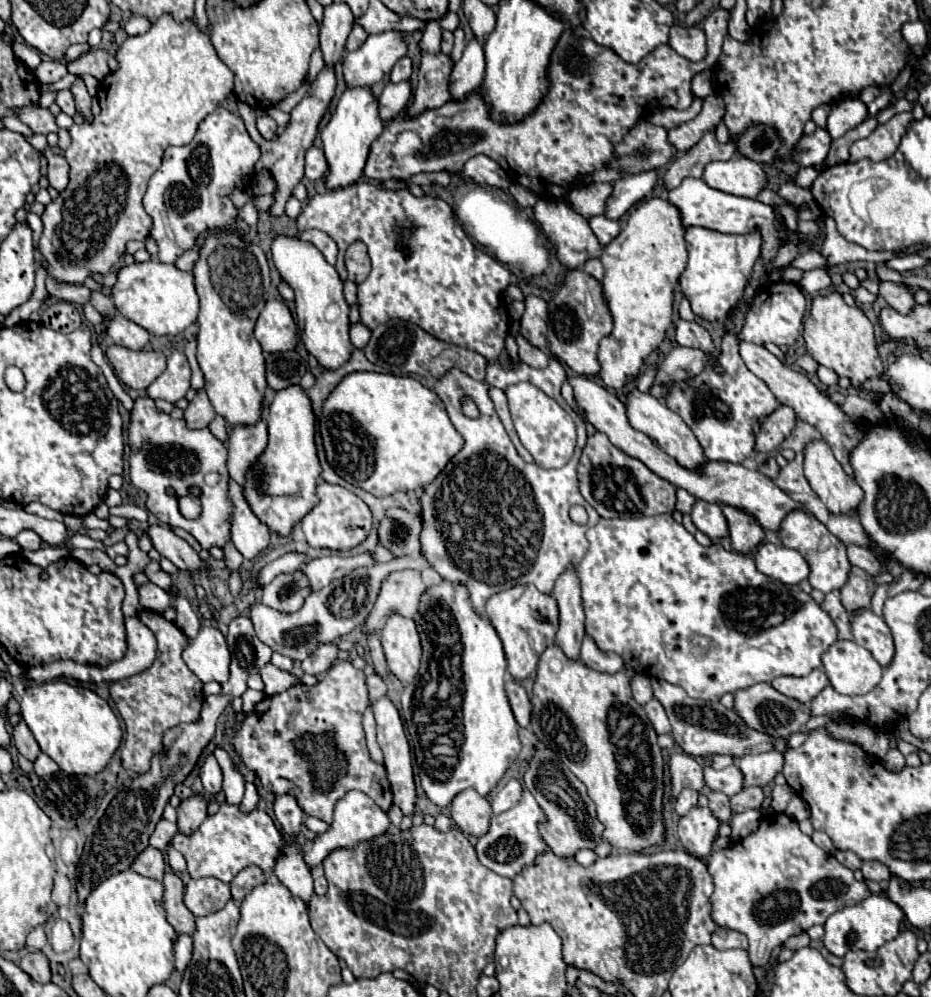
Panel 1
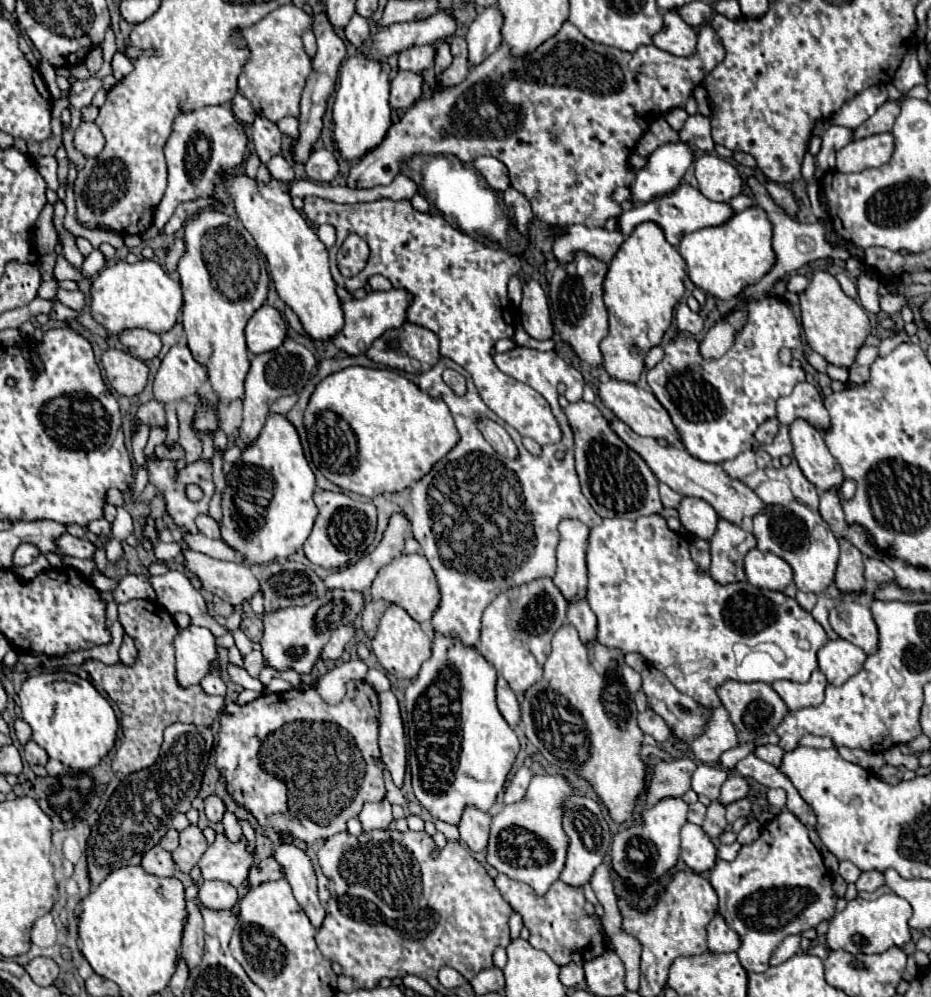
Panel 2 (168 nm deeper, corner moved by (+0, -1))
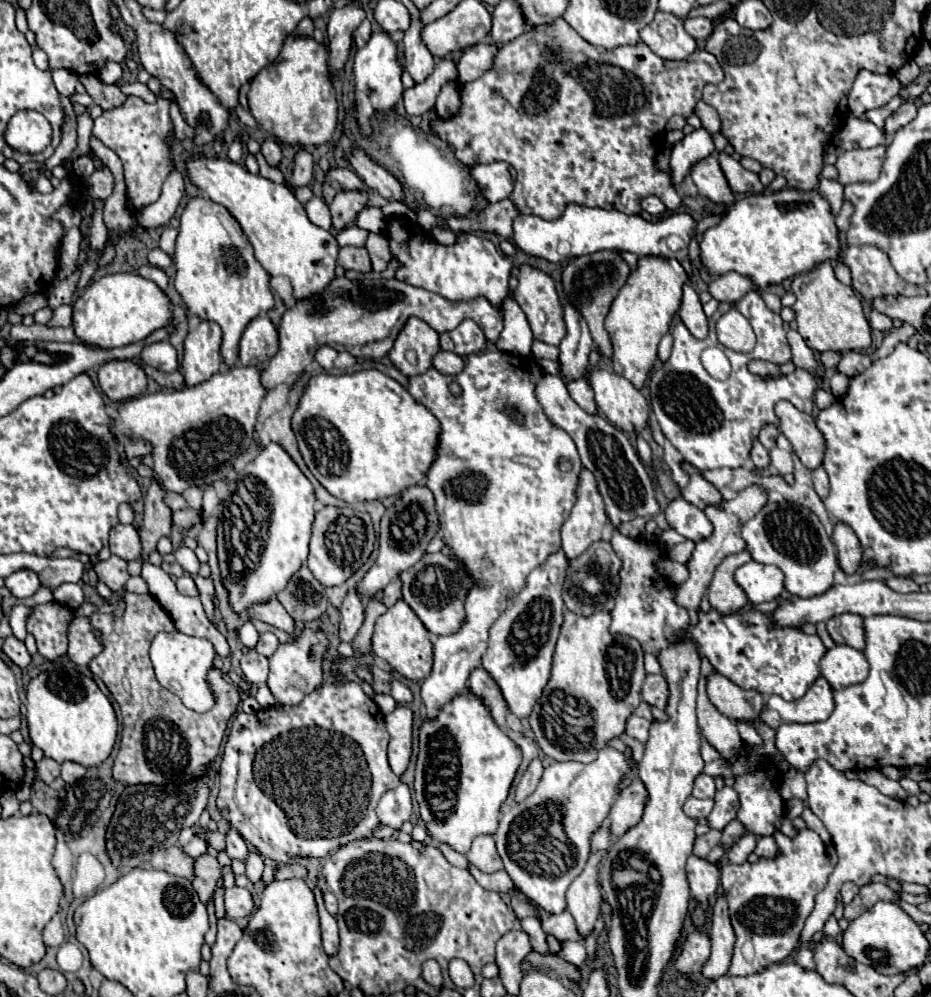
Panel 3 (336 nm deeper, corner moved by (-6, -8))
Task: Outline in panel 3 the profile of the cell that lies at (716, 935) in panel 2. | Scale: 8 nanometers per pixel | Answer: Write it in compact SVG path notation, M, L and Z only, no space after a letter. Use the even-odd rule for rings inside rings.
M720 894L712 908L712 926L710 926L710 940L712 940L712 956L704 964L702 974L710 980L716 980L716 976L724 976L730 966L732 950L734 950L734 930L728 916L728 902Z

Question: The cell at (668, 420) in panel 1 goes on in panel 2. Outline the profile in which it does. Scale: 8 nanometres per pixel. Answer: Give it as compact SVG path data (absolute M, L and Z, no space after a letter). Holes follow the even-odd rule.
M610 379L608 383L600 383L598 385L598 395L600 395L602 403L618 419L622 419L634 433L638 433L642 437L664 439L664 441L668 441L670 445L676 445L676 447L682 445L682 437L678 437L678 429L674 429L674 423L670 421L670 415L666 413L666 409L662 409L660 401L650 391L644 391L644 389L640 389L640 387L632 385L632 383Z

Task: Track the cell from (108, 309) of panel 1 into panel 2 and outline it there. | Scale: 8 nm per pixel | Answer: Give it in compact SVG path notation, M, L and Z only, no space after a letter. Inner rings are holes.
M58 291L58 299L72 309L86 307L86 293L82 293L82 291Z

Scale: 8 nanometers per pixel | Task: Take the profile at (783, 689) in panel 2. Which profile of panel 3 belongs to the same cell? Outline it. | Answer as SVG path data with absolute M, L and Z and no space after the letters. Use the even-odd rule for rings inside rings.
M820 676L808 692L800 700L786 702L780 696L770 696L766 708L776 710L784 722L796 722L796 724L812 724L826 720L832 714L834 700L832 700L832 688L830 684Z

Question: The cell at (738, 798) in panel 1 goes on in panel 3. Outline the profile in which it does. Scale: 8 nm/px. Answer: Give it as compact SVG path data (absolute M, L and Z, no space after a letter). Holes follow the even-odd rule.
M732 820L724 830L722 830L722 838L720 838L720 844L730 850L744 834L744 826L738 822L738 820Z

